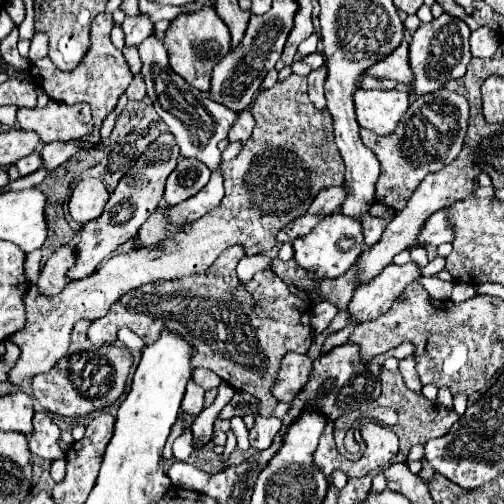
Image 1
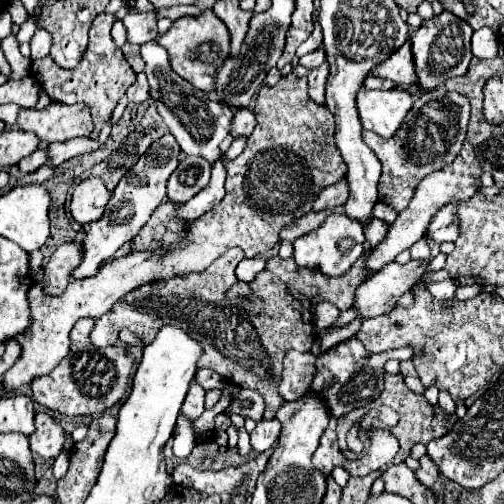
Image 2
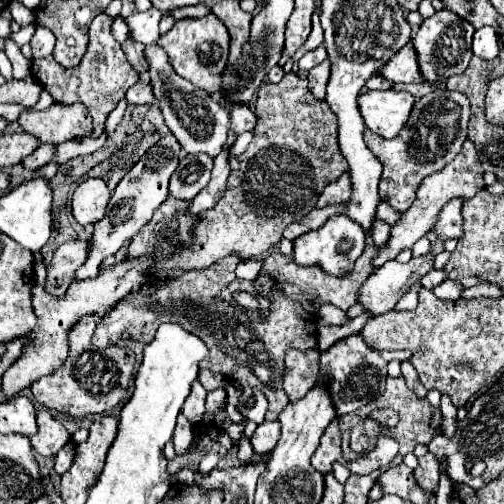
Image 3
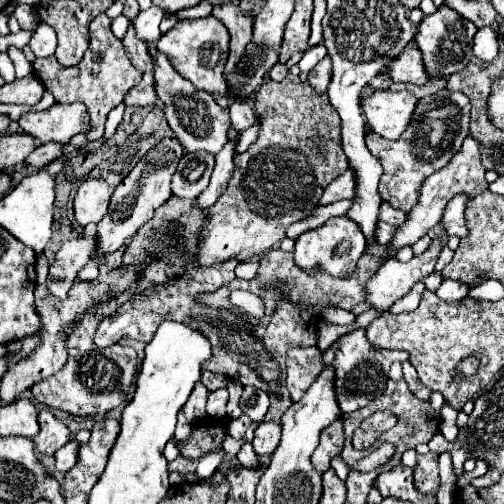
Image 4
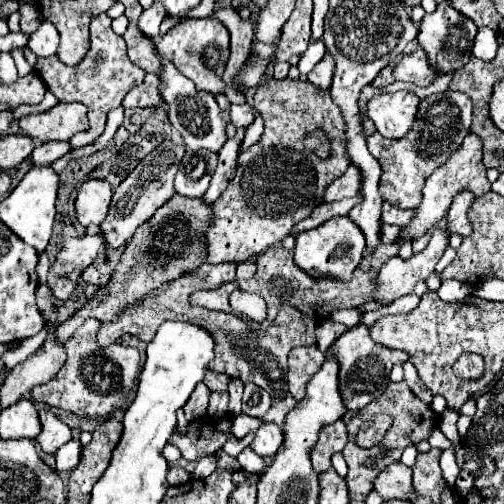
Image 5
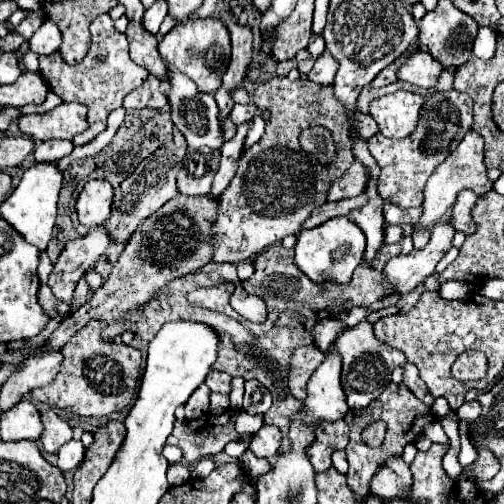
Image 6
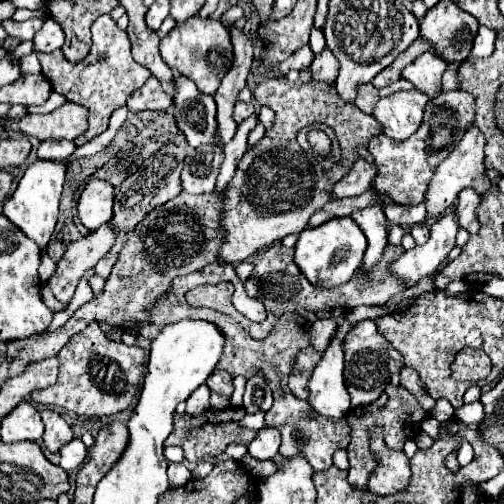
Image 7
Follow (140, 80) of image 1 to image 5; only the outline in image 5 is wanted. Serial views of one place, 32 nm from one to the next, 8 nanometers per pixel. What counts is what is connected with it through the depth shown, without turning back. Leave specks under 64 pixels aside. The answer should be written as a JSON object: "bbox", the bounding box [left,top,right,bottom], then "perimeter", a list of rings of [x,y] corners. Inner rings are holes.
{"bbox":[122,74,164,108],"perimeter":[[[148,74],[140,86],[132,88],[122,102],[124,108],[160,108],[162,104],[164,98],[160,94],[160,80],[152,74]]]}

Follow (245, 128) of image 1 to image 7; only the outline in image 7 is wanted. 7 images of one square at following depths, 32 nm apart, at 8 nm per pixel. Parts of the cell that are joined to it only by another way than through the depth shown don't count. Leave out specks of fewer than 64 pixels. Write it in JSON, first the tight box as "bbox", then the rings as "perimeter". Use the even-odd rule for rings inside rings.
{"bbox":[234,102,254,122],"perimeter":[[[238,102],[236,108],[234,108],[234,120],[236,120],[236,122],[242,122],[242,120],[246,120],[246,118],[252,116],[252,114],[254,114],[254,106],[252,106],[252,104]]]}

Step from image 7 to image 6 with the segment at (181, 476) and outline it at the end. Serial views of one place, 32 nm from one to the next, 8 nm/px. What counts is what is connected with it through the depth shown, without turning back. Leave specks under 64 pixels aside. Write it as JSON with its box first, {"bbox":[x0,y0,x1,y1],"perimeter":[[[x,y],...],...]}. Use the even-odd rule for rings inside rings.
{"bbox":[170,464,190,486],"perimeter":[[[170,464],[170,486],[182,486],[190,480],[190,470],[184,464]]]}

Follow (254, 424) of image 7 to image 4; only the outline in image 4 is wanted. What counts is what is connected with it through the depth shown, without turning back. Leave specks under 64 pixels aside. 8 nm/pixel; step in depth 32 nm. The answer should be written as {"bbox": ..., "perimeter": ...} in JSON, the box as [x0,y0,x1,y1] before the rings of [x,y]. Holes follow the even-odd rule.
{"bbox":[228,414,258,438],"perimeter":[[[242,414],[240,418],[236,418],[236,420],[232,420],[230,422],[230,426],[228,426],[228,434],[232,436],[232,438],[244,438],[244,434],[246,434],[246,430],[248,430],[248,426],[250,424],[258,424],[258,422],[254,422],[254,420],[250,420],[246,414]]]}

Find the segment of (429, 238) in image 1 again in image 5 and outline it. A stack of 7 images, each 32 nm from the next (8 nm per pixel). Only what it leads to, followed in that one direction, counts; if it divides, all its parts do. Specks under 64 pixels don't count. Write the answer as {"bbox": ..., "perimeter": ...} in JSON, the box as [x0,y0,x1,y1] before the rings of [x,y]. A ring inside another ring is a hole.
{"bbox":[448,192,474,238],"perimeter":[[[460,192],[456,196],[456,200],[452,202],[452,208],[448,210],[448,228],[452,234],[462,234],[464,238],[472,234],[472,224],[468,218],[468,208],[474,202],[474,194],[472,192]]]}

